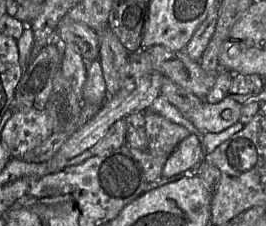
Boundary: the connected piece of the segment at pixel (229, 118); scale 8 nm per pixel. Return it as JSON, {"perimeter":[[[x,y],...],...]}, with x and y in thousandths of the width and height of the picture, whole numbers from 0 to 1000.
{"perimeter":[[[861,420],[812,460],[763,438],[692,513],[767,588],[823,588],[898,540],[910,460]]]}

